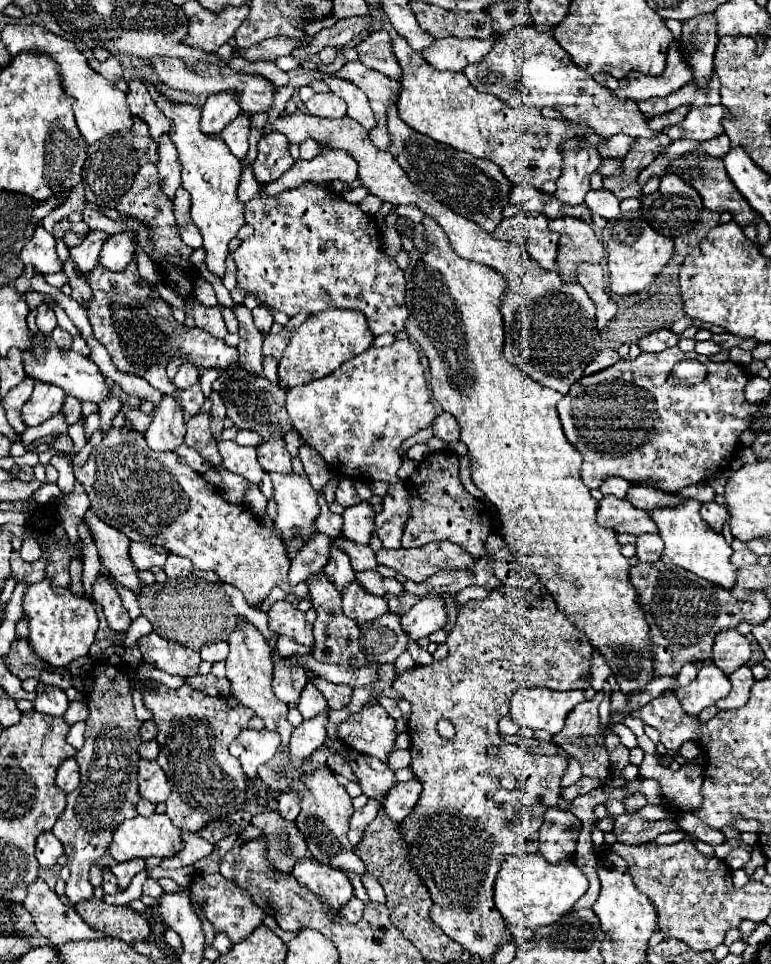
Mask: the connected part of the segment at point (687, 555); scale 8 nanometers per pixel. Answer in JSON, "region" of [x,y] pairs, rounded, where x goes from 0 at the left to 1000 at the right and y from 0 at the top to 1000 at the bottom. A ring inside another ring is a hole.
{"region":[[[890,519],[879,527],[861,527],[861,529],[843,531],[843,535],[851,541],[856,556],[861,560],[861,573],[859,573],[856,581],[861,585],[874,585],[892,593],[900,593],[903,598],[916,600],[916,602],[936,608],[939,612],[949,612],[949,608],[955,604],[955,593],[957,593],[957,589],[947,583],[949,568],[934,552],[921,550],[921,546],[916,546],[916,539],[908,537],[905,529],[908,529],[905,519]]]}

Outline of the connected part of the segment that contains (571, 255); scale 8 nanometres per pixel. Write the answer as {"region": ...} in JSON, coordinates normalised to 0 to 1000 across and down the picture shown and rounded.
{"region":[[[719,226],[713,228],[713,239],[726,241],[721,282],[729,293],[747,293],[744,284],[750,284],[750,272],[776,274],[786,266],[781,251],[770,243],[770,237],[755,226]]]}

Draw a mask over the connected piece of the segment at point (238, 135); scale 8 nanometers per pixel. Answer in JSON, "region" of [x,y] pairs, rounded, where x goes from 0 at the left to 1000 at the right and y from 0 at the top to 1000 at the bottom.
{"region":[[[311,116],[309,122],[304,122],[304,127],[298,127],[298,131],[293,131],[288,135],[288,145],[296,149],[298,158],[314,166],[322,160],[322,139],[324,139],[324,124],[327,118]]]}

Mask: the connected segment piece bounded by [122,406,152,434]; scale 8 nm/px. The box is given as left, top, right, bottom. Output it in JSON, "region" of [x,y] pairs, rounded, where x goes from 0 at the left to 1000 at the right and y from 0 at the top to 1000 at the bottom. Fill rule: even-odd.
{"region":[[[158,421],[158,425],[163,427],[163,434],[174,440],[174,444],[179,448],[187,450],[192,446],[192,442],[197,438],[197,429],[184,429],[179,423],[166,423],[166,421]]]}

